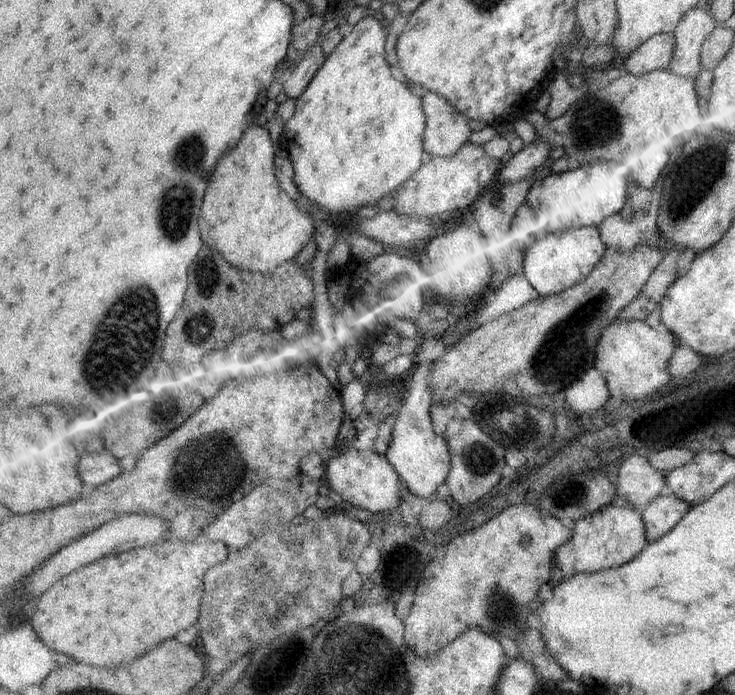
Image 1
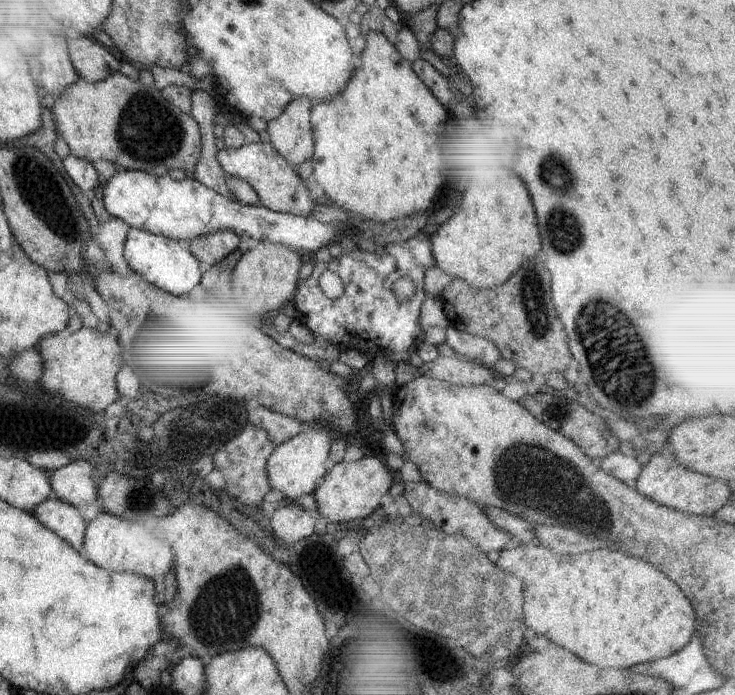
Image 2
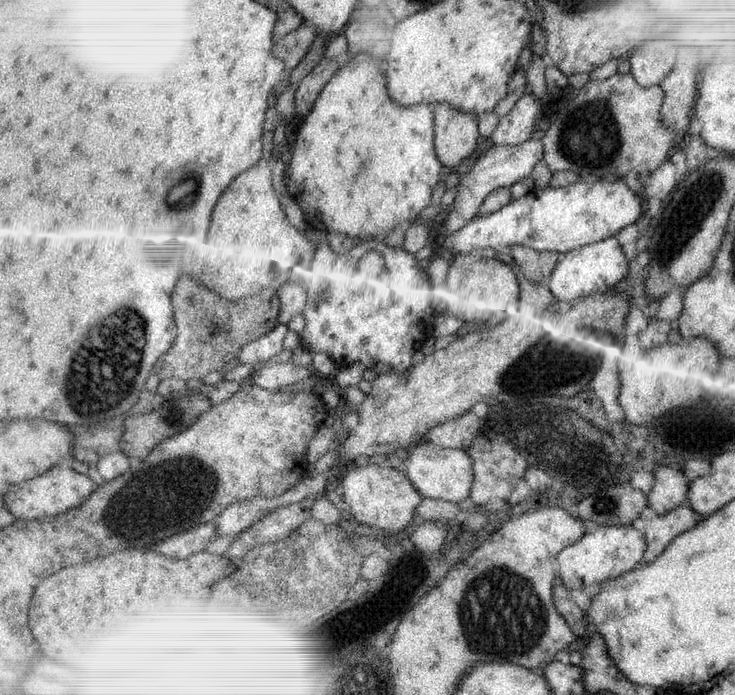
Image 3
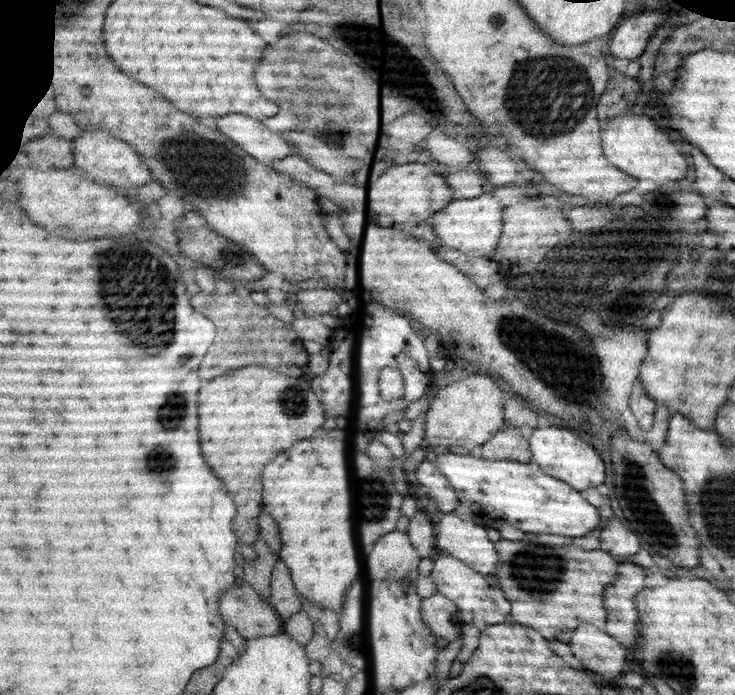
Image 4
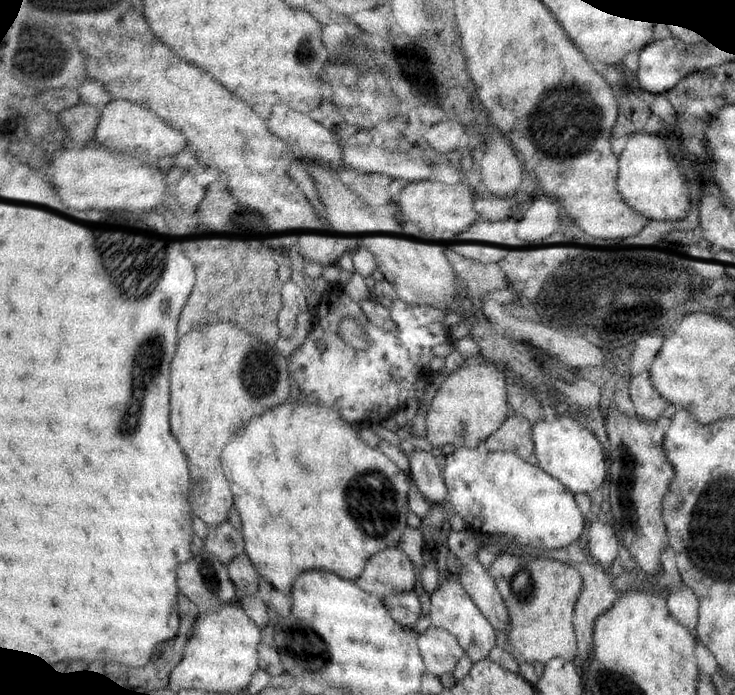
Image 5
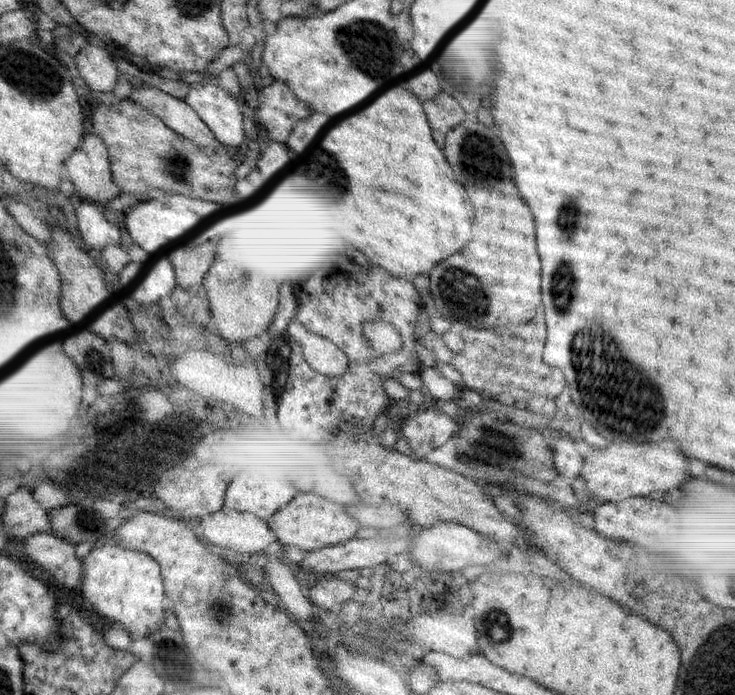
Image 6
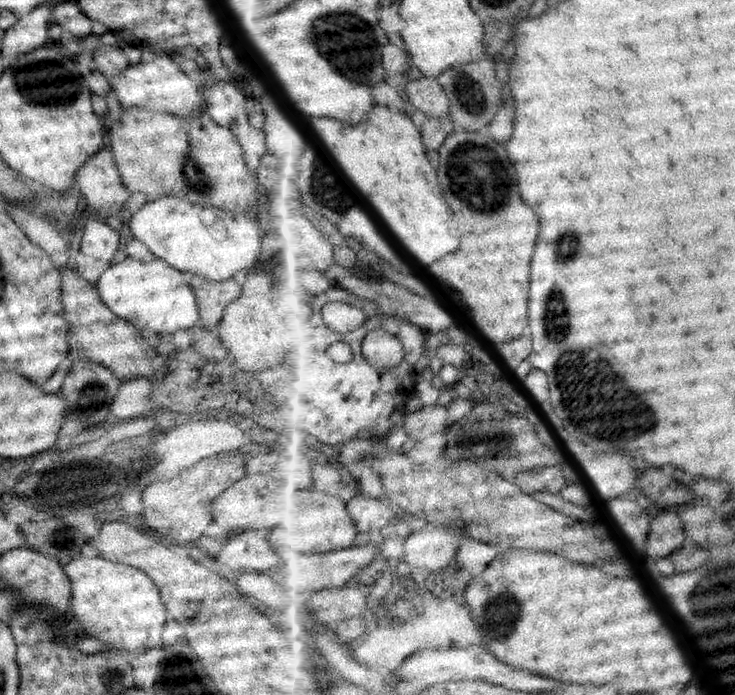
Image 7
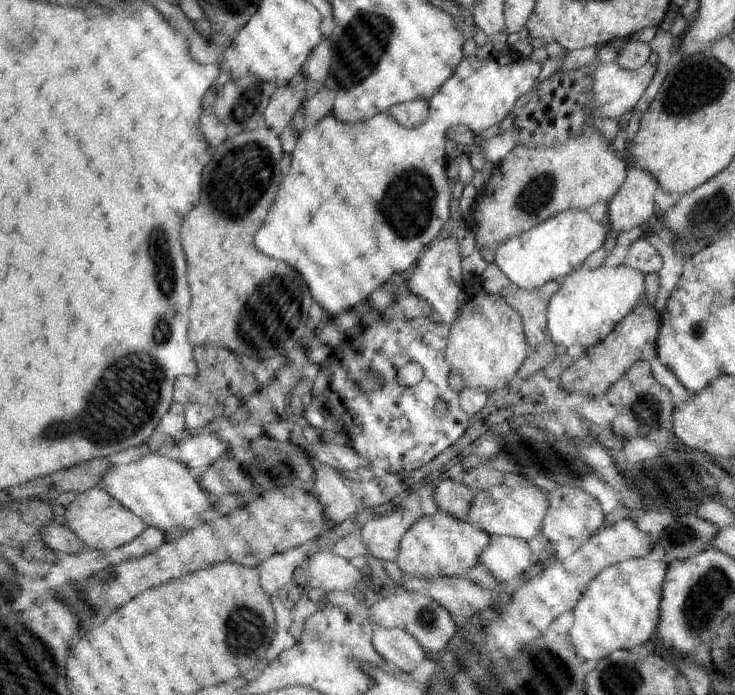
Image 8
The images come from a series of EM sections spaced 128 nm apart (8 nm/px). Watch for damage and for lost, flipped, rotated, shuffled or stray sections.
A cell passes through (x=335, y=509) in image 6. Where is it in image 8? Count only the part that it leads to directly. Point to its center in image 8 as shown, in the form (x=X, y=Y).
(x=445, y=545)

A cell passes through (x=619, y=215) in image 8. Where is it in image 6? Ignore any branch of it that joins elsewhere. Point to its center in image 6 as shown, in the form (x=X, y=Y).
(x=88, y=171)

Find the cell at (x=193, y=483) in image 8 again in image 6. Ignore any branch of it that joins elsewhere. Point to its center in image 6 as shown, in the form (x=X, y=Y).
(x=620, y=471)

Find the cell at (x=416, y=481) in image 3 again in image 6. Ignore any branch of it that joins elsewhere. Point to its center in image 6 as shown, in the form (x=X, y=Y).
(x=259, y=489)

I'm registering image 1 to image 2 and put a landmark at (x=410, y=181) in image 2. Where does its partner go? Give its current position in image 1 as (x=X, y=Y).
(x=329, y=179)

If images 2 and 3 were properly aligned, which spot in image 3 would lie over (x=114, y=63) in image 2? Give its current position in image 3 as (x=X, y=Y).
(x=629, y=65)

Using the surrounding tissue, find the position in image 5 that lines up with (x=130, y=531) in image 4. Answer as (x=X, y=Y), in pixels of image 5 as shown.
(x=104, y=504)

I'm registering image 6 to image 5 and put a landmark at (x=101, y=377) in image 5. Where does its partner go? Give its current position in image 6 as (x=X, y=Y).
(x=601, y=239)

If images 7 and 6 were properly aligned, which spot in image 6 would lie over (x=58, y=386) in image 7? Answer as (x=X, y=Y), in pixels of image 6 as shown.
(x=61, y=365)

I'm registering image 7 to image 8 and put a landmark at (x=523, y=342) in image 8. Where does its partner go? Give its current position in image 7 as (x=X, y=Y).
(x=219, y=338)

